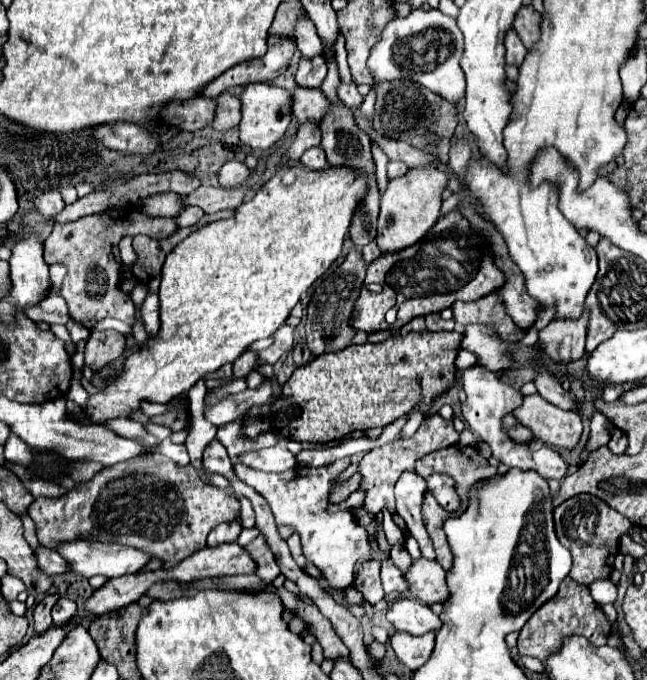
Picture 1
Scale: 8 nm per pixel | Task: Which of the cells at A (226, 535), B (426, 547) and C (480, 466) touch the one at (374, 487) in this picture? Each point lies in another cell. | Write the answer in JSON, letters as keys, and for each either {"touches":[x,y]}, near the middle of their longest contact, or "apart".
{"A":"apart","B":{"touches":[394,487]},"C":{"touches":[433,451]}}

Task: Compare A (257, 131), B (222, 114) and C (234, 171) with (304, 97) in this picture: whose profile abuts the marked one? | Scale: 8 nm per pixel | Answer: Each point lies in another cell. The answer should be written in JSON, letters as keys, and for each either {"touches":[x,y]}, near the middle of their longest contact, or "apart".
{"A":{"touches":[292,103]},"B":"apart","C":"apart"}

